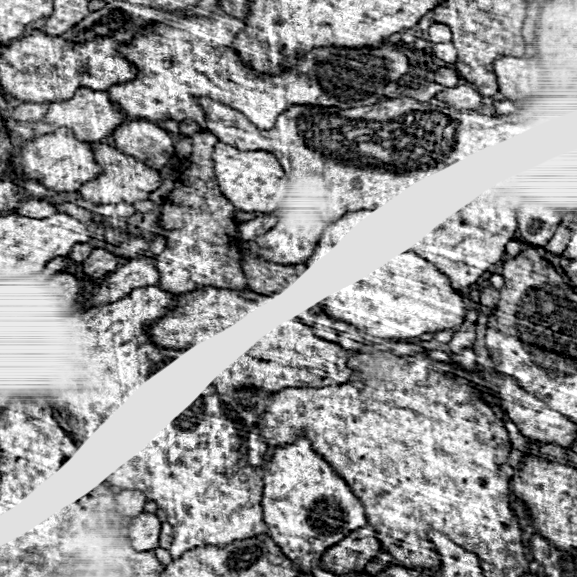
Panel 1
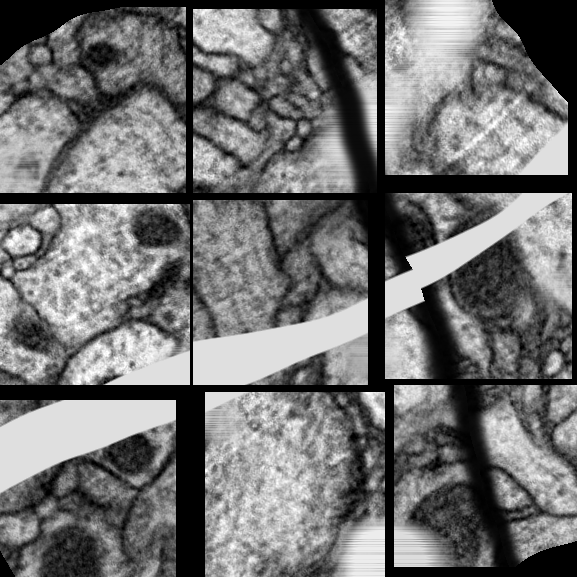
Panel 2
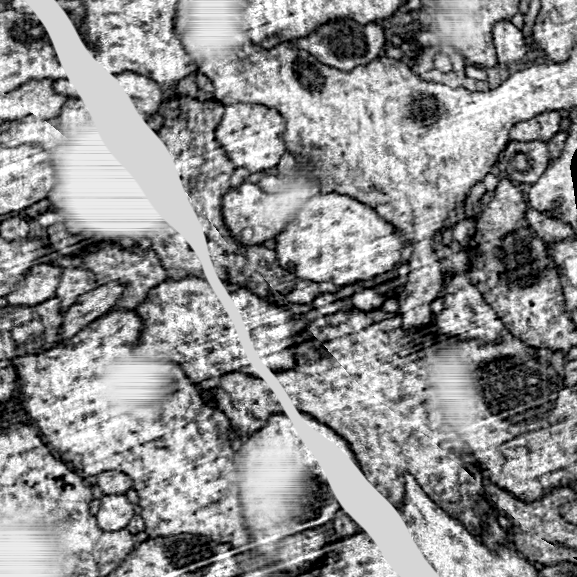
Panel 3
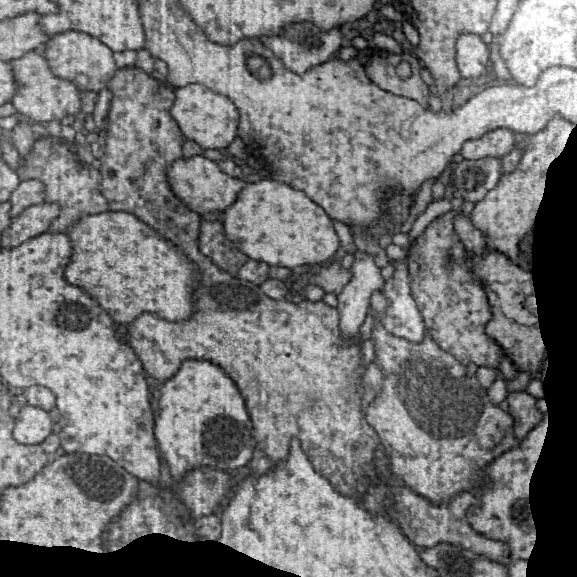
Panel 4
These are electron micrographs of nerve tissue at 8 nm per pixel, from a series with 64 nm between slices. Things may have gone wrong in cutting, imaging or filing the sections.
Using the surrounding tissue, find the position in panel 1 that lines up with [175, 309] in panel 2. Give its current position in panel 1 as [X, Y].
[268, 426]

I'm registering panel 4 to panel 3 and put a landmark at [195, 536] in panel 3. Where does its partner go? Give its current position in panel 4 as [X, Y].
[108, 460]

